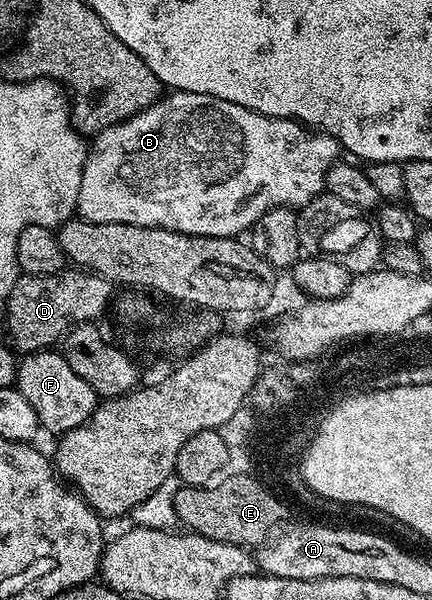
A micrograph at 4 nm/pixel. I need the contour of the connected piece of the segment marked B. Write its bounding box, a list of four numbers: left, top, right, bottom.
[75,91,341,238]

